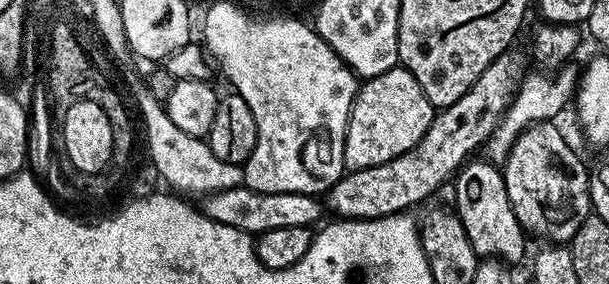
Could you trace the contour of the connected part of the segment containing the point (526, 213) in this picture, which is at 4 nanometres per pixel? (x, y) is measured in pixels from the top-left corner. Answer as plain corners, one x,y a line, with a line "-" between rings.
554,120
536,121
527,129
522,129
507,152
506,161
502,162
501,172
505,179
505,191
509,191
509,204
513,207
513,215
517,215
517,223
521,223
524,233
532,238
540,237
540,242
552,245
567,245
577,235
577,227
592,216
591,208
591,174
589,165
575,154
567,137
555,126

